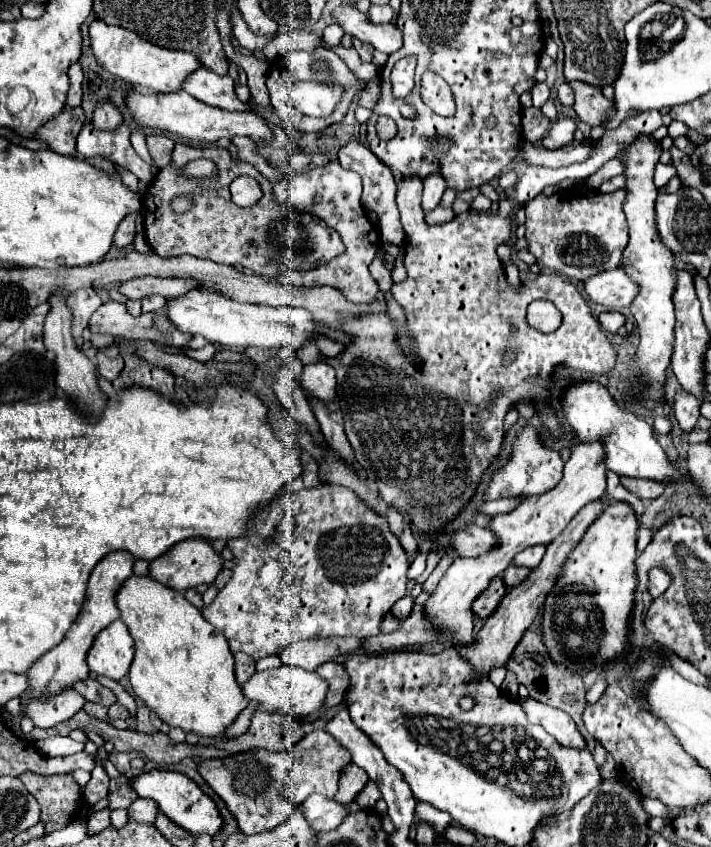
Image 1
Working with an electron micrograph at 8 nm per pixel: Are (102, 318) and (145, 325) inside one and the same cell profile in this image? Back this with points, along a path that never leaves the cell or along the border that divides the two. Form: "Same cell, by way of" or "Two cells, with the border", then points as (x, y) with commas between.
Same cell, by way of (124, 322)

